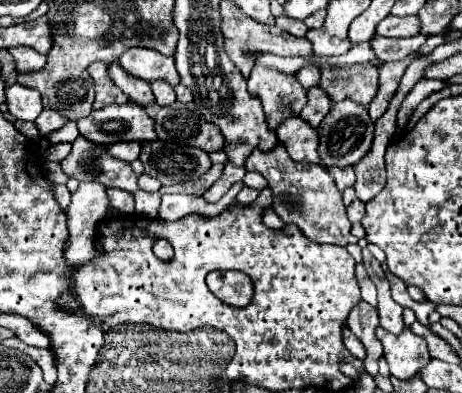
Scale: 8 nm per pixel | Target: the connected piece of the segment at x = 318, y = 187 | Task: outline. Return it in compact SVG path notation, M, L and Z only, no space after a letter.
M279 142L275 148L267 152L255 148L245 160L245 168L249 172L255 170L265 176L275 196L273 210L285 224L297 224L307 238L319 244L327 242L327 244L345 246L349 242L357 242L357 238L351 234L351 222L341 202L341 192L337 190L333 176L327 170L323 170L321 164L293 162L285 146Z

